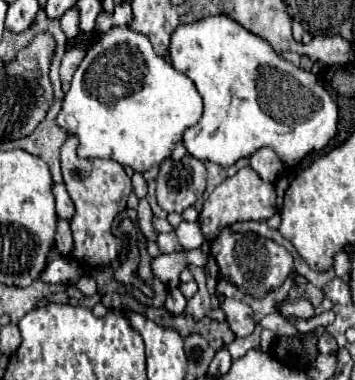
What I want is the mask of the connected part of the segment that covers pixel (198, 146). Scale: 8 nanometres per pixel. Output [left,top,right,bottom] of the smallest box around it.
[170,16,338,168]

